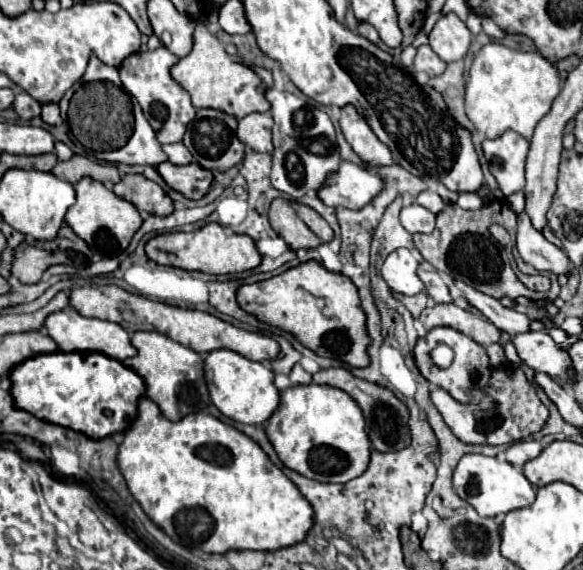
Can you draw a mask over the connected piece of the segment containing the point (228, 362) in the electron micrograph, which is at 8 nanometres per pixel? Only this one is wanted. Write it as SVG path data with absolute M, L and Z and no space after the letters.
M215 350L205 356L203 378L207 382L207 390L213 406L227 418L243 424L265 424L277 408L279 390L273 384L273 372L263 362L247 360L245 356L233 350Z

